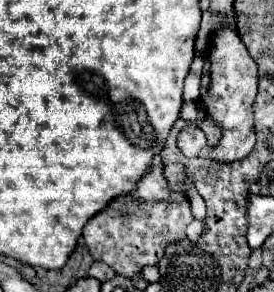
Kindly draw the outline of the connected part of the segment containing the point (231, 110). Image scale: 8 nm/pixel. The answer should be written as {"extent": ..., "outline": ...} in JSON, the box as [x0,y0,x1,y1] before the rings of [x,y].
{"extent":[201,28,257,162],"outline":[[[219,28],[213,32],[213,48],[209,52],[209,56],[205,58],[205,64],[207,64],[207,70],[209,74],[205,74],[205,78],[209,76],[209,82],[205,84],[203,82],[203,94],[201,94],[201,100],[207,108],[207,114],[209,118],[213,118],[217,124],[221,124],[223,132],[227,132],[227,136],[221,138],[221,142],[211,148],[207,152],[207,158],[209,160],[215,160],[215,162],[235,162],[235,160],[241,160],[245,158],[253,146],[255,146],[255,132],[253,132],[253,100],[255,100],[255,94],[257,94],[257,64],[251,60],[243,40],[239,38],[239,34],[231,28]]]}

